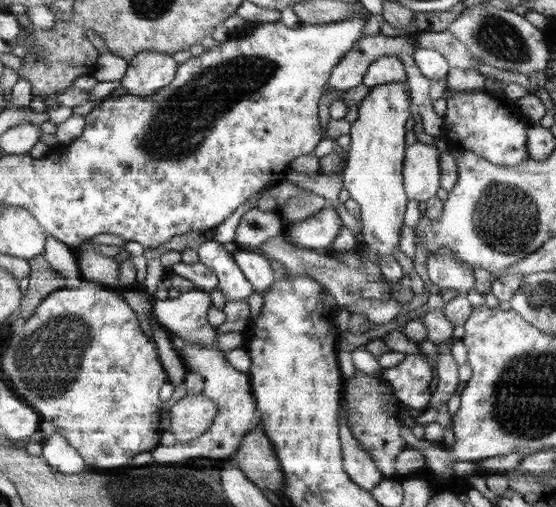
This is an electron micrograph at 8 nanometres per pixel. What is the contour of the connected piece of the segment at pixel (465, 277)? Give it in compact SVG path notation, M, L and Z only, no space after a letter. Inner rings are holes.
M436 249L425 264L429 269L427 277L435 287L440 288L441 293L467 296L470 291L474 291L476 276L473 268L459 259L452 249Z

